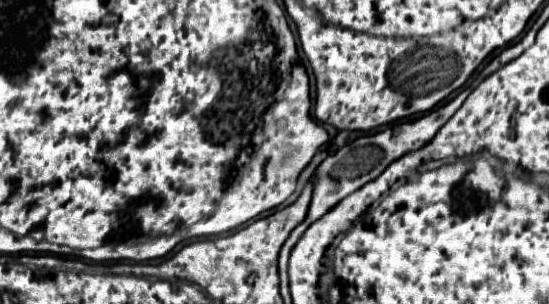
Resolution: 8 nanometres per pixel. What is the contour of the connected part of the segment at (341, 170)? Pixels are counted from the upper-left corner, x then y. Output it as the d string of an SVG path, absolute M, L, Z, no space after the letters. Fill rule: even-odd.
M471 85L464 88L450 103L442 105L442 107L436 107L432 111L428 111L426 115L414 119L414 121L406 121L406 123L398 123L398 125L392 125L392 127L386 127L378 133L372 133L372 135L362 135L358 139L354 139L352 143L344 145L342 149L338 149L334 155L326 157L314 171L314 199L310 201L310 209L308 209L308 215L306 219L296 227L292 229L290 237L284 241L280 253L278 253L278 263L290 255L294 243L298 241L298 237L304 233L304 229L316 221L318 217L322 217L328 209L332 209L342 197L346 197L348 193L352 193L354 189L360 189L362 185L366 185L368 181L376 179L392 161L396 161L402 153L408 153L408 151L414 151L414 149L420 149L422 145L426 145L430 141L430 137L436 135L436 131L456 113L456 109L461 107L462 103L466 100L468 95L474 88Z

